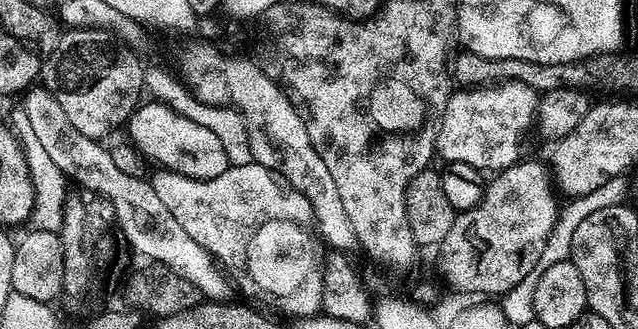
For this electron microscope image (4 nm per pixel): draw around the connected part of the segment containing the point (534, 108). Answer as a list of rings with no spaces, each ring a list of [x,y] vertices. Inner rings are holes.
[[[505,81],[499,82],[493,85],[481,85],[477,88],[458,88],[451,93],[448,104],[444,108],[442,113],[442,119],[438,125],[438,144],[436,147],[436,154],[439,159],[443,158],[443,163],[449,164],[455,162],[456,164],[468,164],[471,168],[479,172],[485,172],[485,170],[490,170],[489,172],[497,172],[500,170],[506,170],[512,165],[515,165],[519,161],[520,155],[518,153],[522,150],[522,137],[526,134],[526,129],[533,127],[536,122],[536,115],[538,112],[538,100],[540,94],[534,91],[528,85],[520,82]]]

